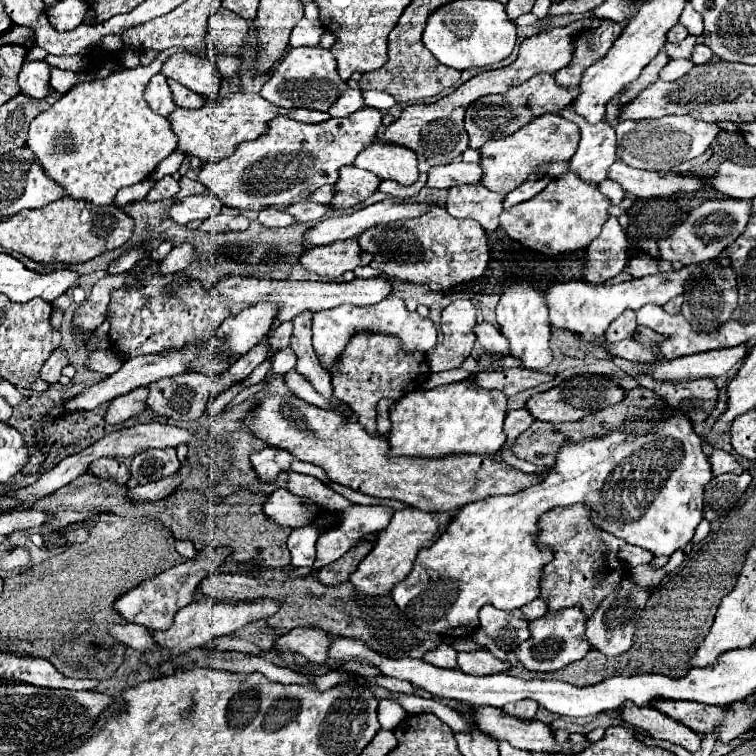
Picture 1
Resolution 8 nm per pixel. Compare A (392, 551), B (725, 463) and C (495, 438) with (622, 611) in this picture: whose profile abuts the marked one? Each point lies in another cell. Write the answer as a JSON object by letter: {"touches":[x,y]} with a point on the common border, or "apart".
{"A":"apart","B":"apart","C":"apart"}

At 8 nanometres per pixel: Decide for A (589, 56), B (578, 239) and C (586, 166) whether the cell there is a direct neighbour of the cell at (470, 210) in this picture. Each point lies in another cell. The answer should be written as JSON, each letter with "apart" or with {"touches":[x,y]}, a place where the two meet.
{"A":"apart","B":{"touches":[498,218]},"C":"apart"}

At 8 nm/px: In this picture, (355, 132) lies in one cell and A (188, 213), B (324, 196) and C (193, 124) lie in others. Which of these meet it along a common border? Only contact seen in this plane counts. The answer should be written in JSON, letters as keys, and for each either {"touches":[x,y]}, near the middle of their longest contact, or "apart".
{"A":{"touches":[217,197]},"B":{"touches":[319,187]},"C":{"touches":[264,133]}}

